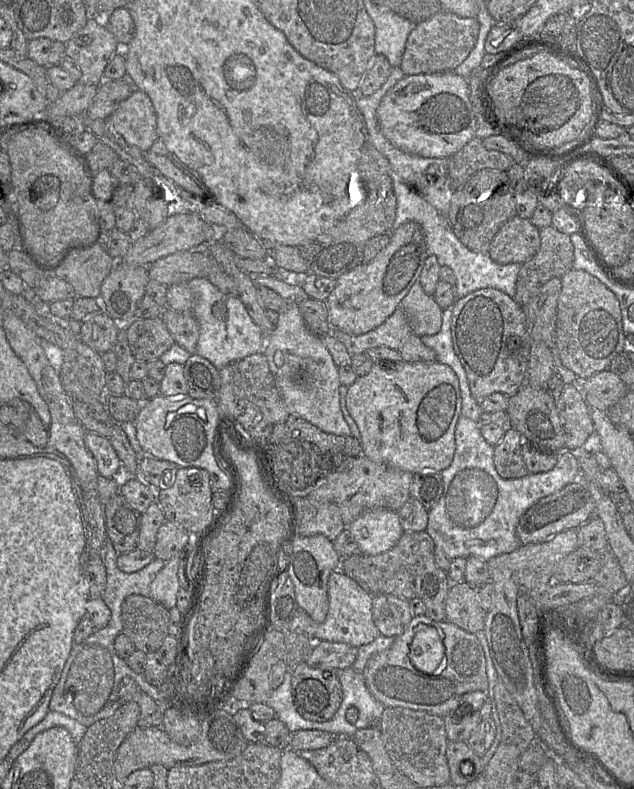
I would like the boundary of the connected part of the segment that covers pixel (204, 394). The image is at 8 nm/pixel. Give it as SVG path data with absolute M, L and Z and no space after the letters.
M191 354L183 365L187 395L193 399L218 400L221 387L219 370L207 359Z

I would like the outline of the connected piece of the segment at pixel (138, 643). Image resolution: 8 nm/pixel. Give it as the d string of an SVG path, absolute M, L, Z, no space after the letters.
M128 595L121 605L121 619L122 633L130 639L136 650L143 651L146 654L158 651L162 641L168 635L169 610L154 601L150 596Z

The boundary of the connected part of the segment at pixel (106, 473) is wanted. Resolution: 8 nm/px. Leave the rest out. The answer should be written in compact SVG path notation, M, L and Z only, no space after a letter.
M86 432L85 445L96 461L99 475L105 478L118 476L120 460L108 438L93 432Z

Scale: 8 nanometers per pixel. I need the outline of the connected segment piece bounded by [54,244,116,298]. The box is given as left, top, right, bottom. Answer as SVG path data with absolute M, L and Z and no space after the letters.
M97 244L72 252L54 275L69 283L77 297L99 298L102 283L115 263L109 253Z

